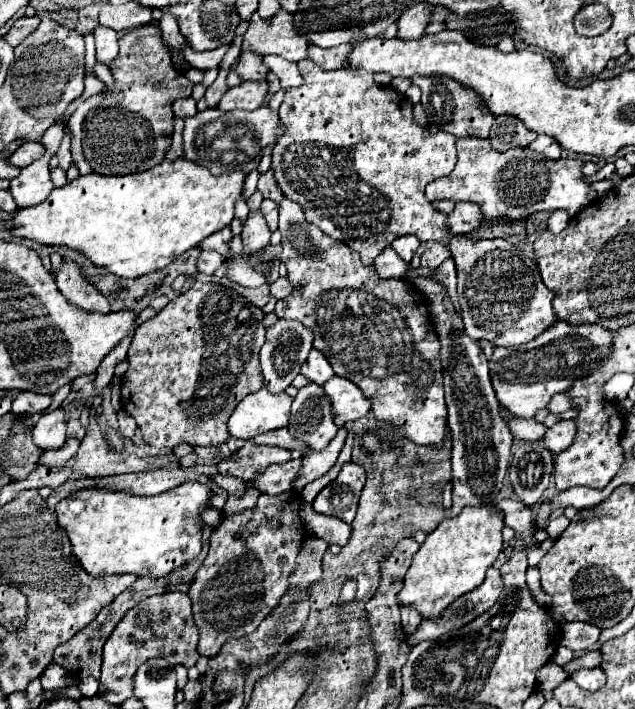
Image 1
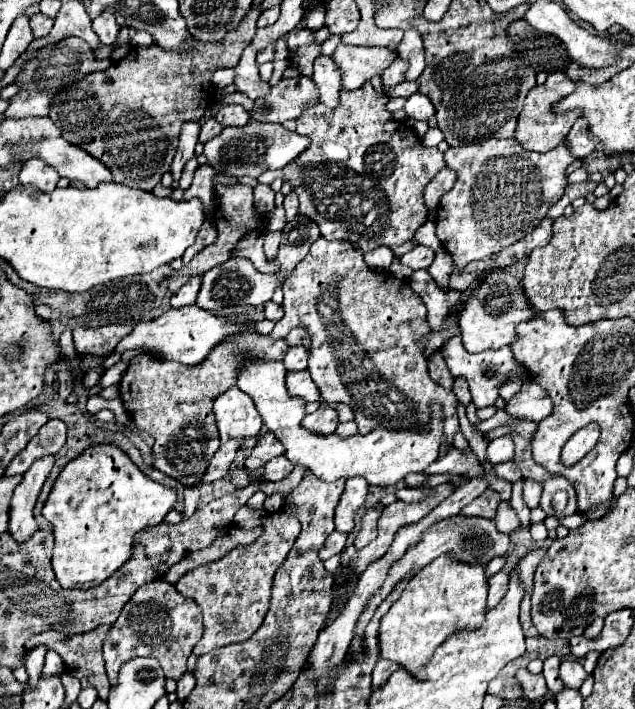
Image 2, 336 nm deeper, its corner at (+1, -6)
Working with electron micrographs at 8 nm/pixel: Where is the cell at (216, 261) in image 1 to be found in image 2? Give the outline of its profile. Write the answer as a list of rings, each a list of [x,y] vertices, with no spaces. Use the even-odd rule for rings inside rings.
[[[191,277],[175,295],[171,295],[171,307],[193,305],[201,287],[201,277]]]

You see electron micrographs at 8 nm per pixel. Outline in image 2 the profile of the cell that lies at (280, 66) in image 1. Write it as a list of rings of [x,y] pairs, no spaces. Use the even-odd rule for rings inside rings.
[[[317,57],[315,59],[315,73],[313,73],[313,81],[319,87],[319,99],[323,105],[327,107],[337,107],[339,105],[339,93],[343,89],[341,85],[341,71],[339,67],[335,67],[335,61],[331,57]]]

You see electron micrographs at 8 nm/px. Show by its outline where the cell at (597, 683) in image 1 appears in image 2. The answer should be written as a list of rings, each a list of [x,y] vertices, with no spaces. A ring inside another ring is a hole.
[[[567,659],[567,661],[561,661],[559,677],[561,677],[561,681],[563,681],[565,687],[569,687],[569,689],[579,689],[581,683],[585,681],[587,673],[585,673],[581,661],[571,661],[571,659]]]

